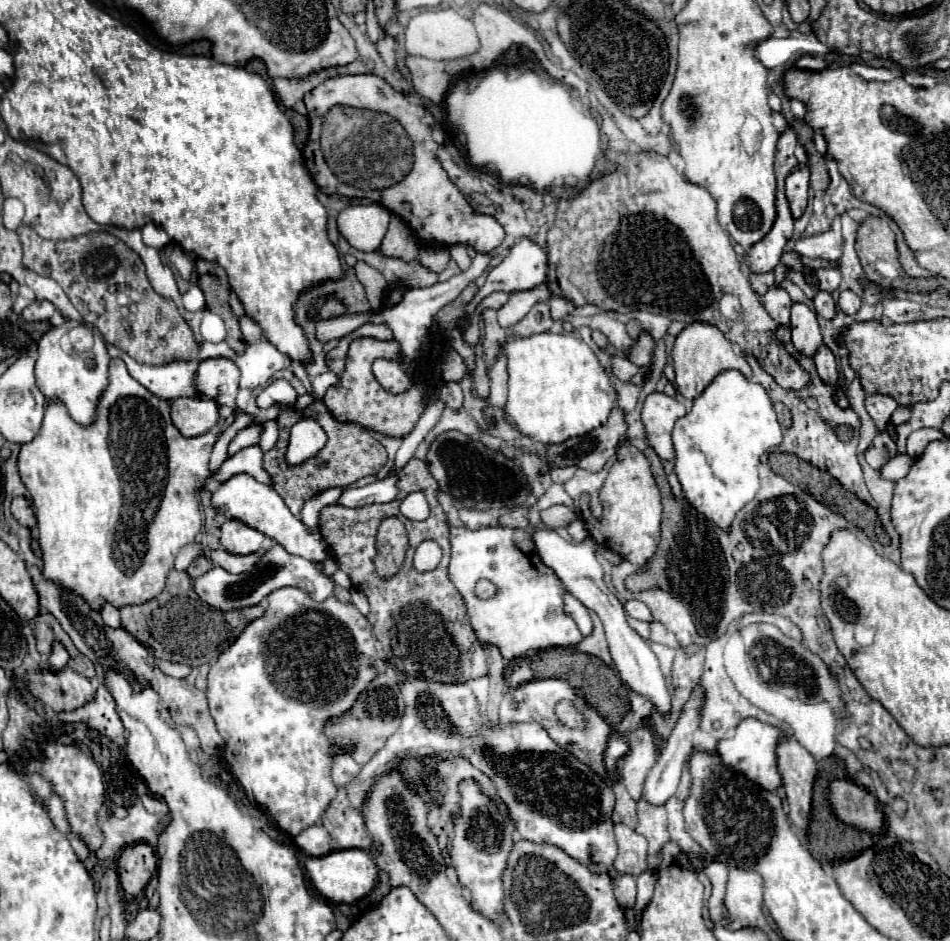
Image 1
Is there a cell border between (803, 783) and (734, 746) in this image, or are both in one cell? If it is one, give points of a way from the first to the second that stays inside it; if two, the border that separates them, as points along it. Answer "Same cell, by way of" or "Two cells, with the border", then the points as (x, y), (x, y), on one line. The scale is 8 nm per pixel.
Two cells, with the border (782, 786), (781, 775), (779, 775), (779, 770), (777, 769), (777, 756), (775, 751), (779, 739), (782, 739), (786, 734)

